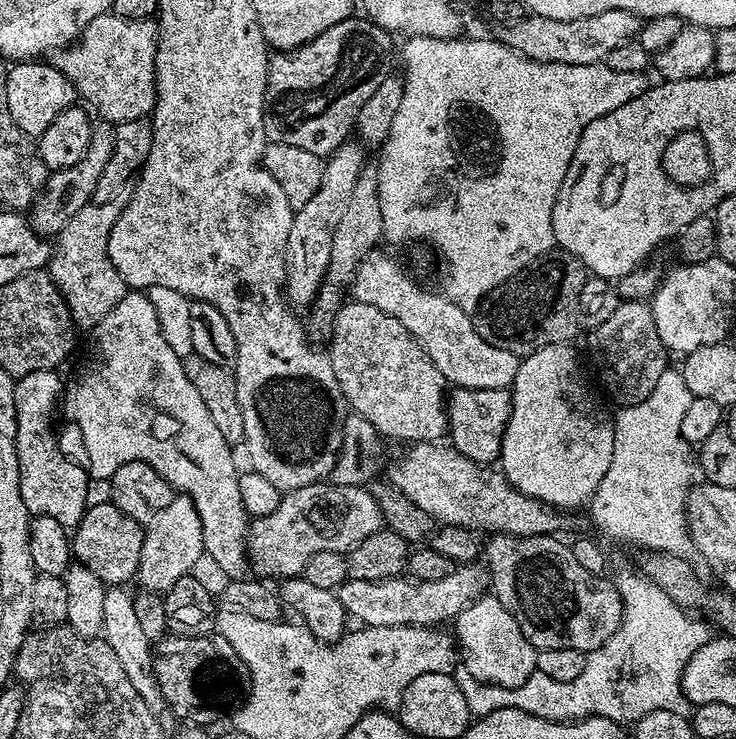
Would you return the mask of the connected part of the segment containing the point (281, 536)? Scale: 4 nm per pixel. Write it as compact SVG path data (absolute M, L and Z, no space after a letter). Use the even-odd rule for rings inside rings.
M321 482L283 493L278 510L255 517L248 526L246 551L251 567L257 568L261 577L296 578L303 573L306 562L310 562L314 554L347 554L358 546L358 542L384 527L382 510L367 487Z

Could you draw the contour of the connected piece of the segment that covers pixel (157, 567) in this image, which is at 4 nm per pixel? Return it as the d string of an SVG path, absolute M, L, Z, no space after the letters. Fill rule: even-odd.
M187 494L173 495L170 506L158 510L152 520L147 521L142 542L142 558L138 573L139 587L146 592L165 593L178 582L178 578L189 575L192 568L205 555L202 538L202 522L198 510Z

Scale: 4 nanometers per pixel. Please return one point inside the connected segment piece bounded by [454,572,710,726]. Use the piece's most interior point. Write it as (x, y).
(638, 669)

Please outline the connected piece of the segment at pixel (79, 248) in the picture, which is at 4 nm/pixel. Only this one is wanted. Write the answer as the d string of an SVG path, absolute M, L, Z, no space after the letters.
M116 200L82 206L82 210L78 210L78 214L74 214L74 218L70 218L59 236L55 237L46 271L54 286L58 286L77 329L95 328L124 297L125 282L118 270L114 270L114 262L110 262L108 253L110 230L114 230L114 222L118 222L120 209L121 205Z

